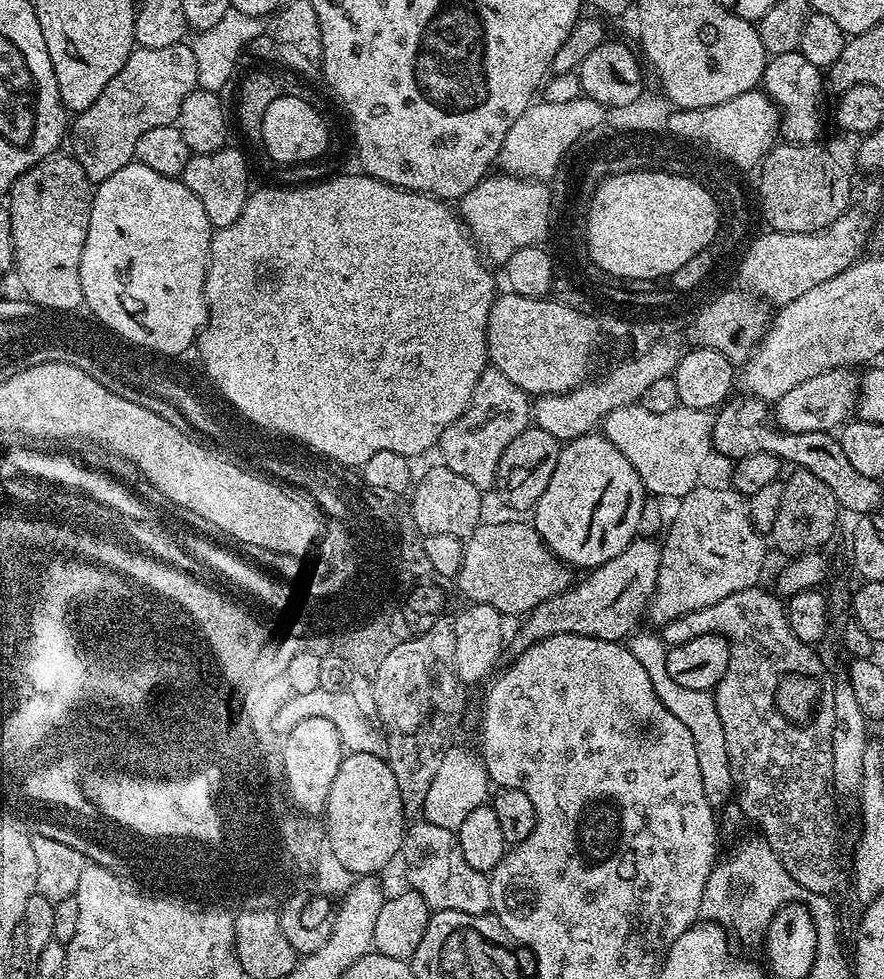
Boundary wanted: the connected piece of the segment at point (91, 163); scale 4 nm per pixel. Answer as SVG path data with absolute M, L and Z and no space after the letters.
M187 43L133 48L130 58L126 58L126 66L110 78L106 90L71 121L70 152L85 171L86 178L97 185L110 178L110 174L122 170L122 166L133 163L138 138L142 138L146 130L154 130L154 126L175 125L186 94L197 88L197 78L198 65Z

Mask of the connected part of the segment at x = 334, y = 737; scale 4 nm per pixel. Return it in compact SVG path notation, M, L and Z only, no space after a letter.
M313 714L297 719L296 724L288 732L284 745L280 748L280 764L284 767L284 776L288 779L288 792L292 800L300 808L305 808L305 813L312 814L315 808L323 809L328 799L328 790L334 780L334 774L338 770L342 759L342 747L340 745L338 730L334 723L328 721L322 714Z

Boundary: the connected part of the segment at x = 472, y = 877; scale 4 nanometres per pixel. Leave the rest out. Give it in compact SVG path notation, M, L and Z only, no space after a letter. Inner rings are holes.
M425 822L409 823L404 834L402 860L403 856L404 876L408 879L407 887L411 891L417 892L427 902L429 909L458 910L462 914L478 914L479 916L492 912L488 876L474 870L474 866L470 866L470 862L466 862L466 858L462 858L460 842L455 831Z

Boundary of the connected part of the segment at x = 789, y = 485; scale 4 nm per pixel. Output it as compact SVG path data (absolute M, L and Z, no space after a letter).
M803 470L793 471L789 480L783 481L782 502L778 506L776 521L770 533L770 540L776 543L780 552L803 554L823 549L823 544L836 532L836 512L838 505L830 486L822 482L822 478L814 478L814 474Z

